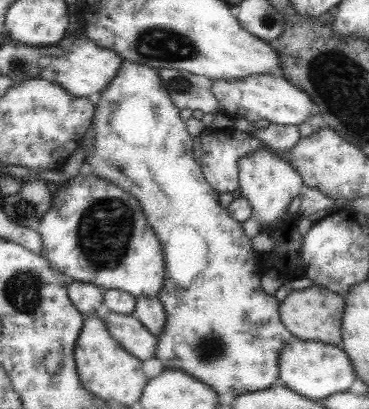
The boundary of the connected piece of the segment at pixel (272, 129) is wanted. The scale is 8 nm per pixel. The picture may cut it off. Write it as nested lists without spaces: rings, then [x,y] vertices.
[[[239,118],[234,120],[234,126],[241,132],[248,132],[260,140],[269,150],[276,150],[276,152],[292,149],[301,140],[299,129],[295,125],[274,126],[271,123],[267,128],[256,129],[254,123],[245,118]]]

